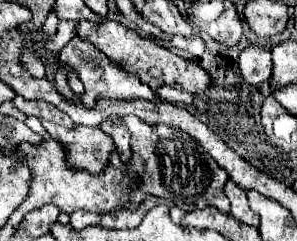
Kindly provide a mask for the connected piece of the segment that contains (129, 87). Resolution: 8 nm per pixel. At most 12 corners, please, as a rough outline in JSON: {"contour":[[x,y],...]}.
{"contour":[[73,37],[59,53],[57,89],[73,95],[75,73],[93,105],[99,97],[149,99],[147,89],[89,41]]}

